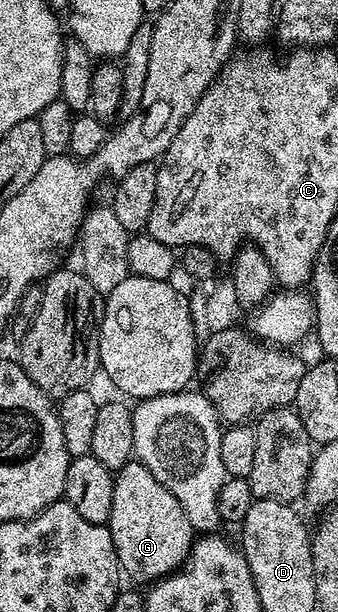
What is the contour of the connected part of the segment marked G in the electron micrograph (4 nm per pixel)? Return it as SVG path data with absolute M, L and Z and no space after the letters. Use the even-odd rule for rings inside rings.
M133 459L114 477L114 507L110 507L108 530L112 533L120 568L136 581L155 583L175 573L194 544L194 530L182 503L166 491L145 465Z

